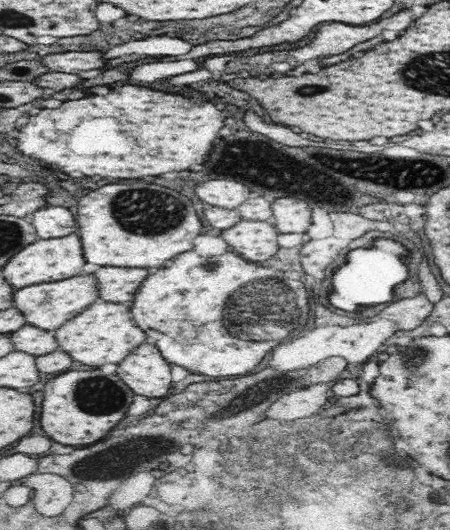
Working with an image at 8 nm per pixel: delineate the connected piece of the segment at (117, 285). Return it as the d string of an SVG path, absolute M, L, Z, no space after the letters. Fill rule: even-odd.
M101 267L96 270L96 277L101 286L99 300L133 301L148 276L148 269L138 267Z

